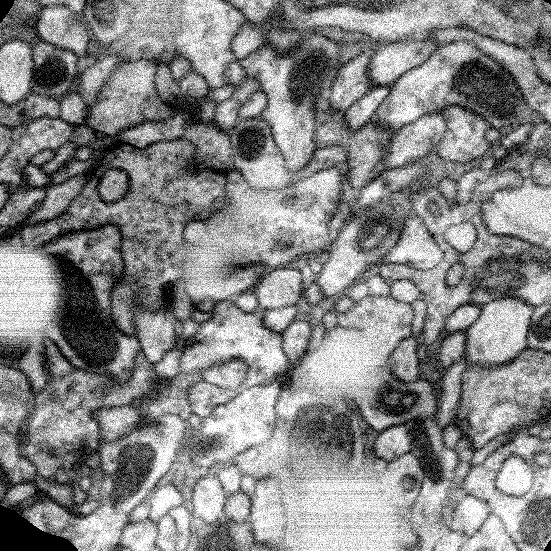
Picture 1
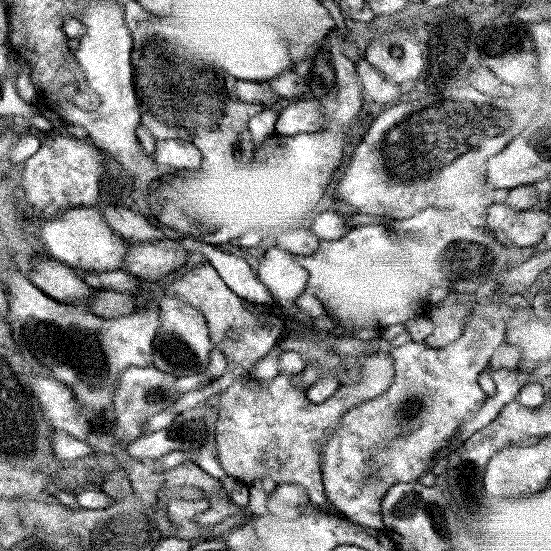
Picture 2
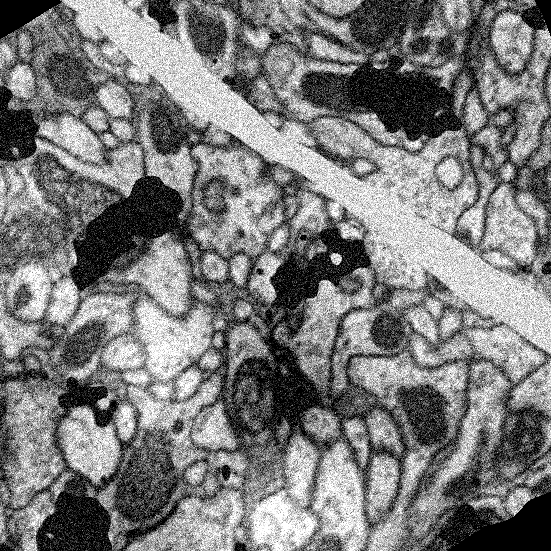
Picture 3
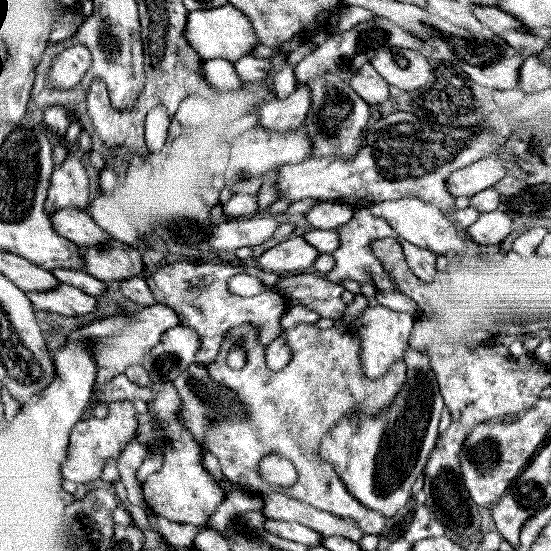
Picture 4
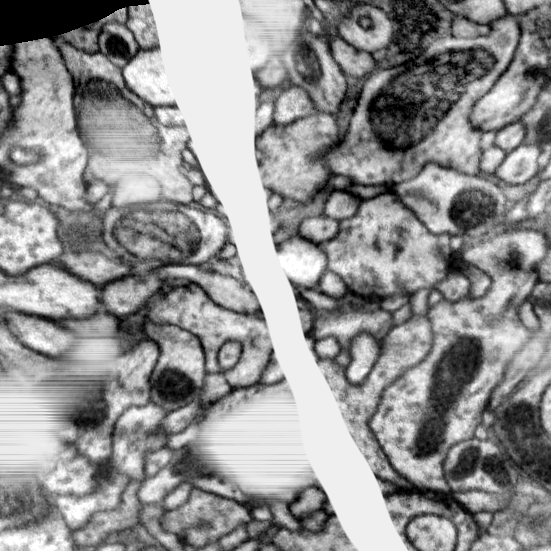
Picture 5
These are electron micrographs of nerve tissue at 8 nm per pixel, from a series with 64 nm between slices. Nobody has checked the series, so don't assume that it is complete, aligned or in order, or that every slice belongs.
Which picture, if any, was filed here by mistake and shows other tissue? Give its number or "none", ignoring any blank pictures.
none

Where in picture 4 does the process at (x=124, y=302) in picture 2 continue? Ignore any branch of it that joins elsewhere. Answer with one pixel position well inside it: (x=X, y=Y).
(x=67, y=300)

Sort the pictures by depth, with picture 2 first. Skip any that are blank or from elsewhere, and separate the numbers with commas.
2, 5, 3, 1, 4

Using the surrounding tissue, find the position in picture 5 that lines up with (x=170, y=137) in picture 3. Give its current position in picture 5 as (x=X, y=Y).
(x=462, y=213)

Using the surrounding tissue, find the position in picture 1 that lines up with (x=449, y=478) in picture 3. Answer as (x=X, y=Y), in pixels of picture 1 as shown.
(x=359, y=11)

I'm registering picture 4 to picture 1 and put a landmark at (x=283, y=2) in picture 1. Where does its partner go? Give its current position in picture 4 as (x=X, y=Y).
(x=47, y=391)

